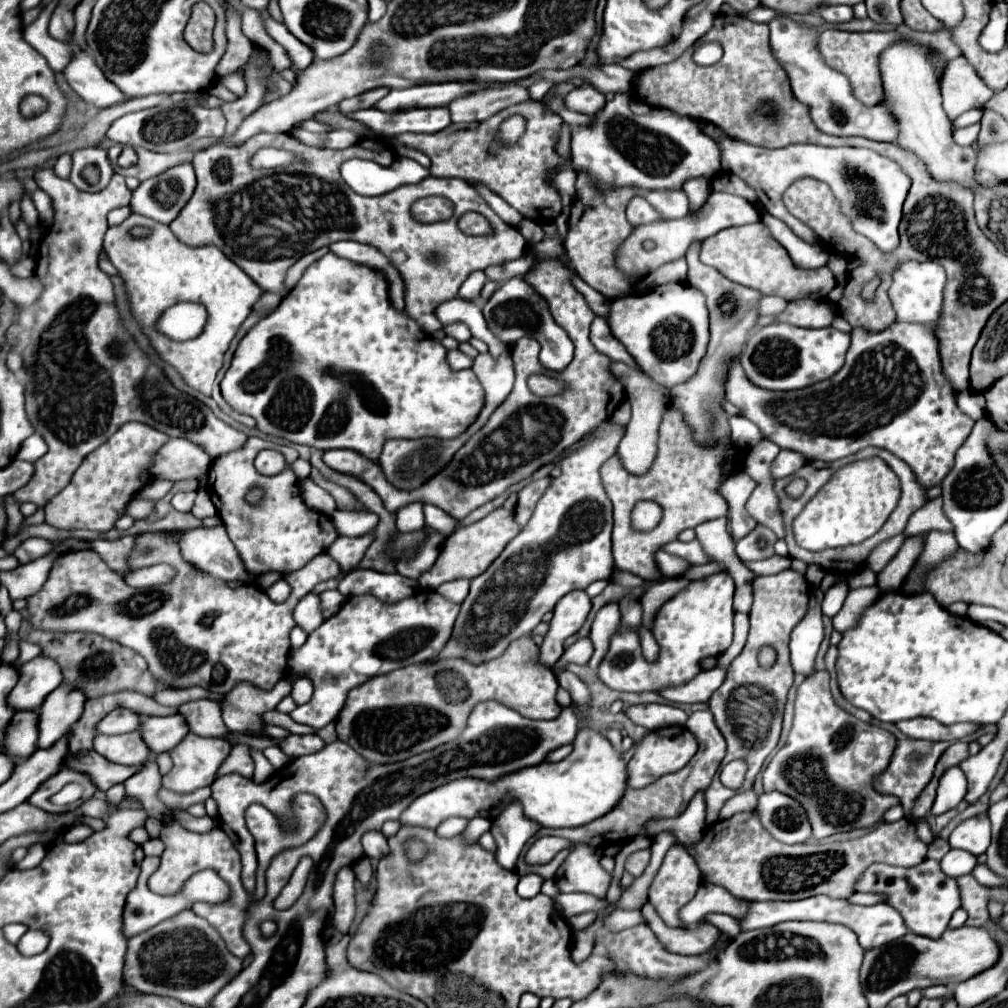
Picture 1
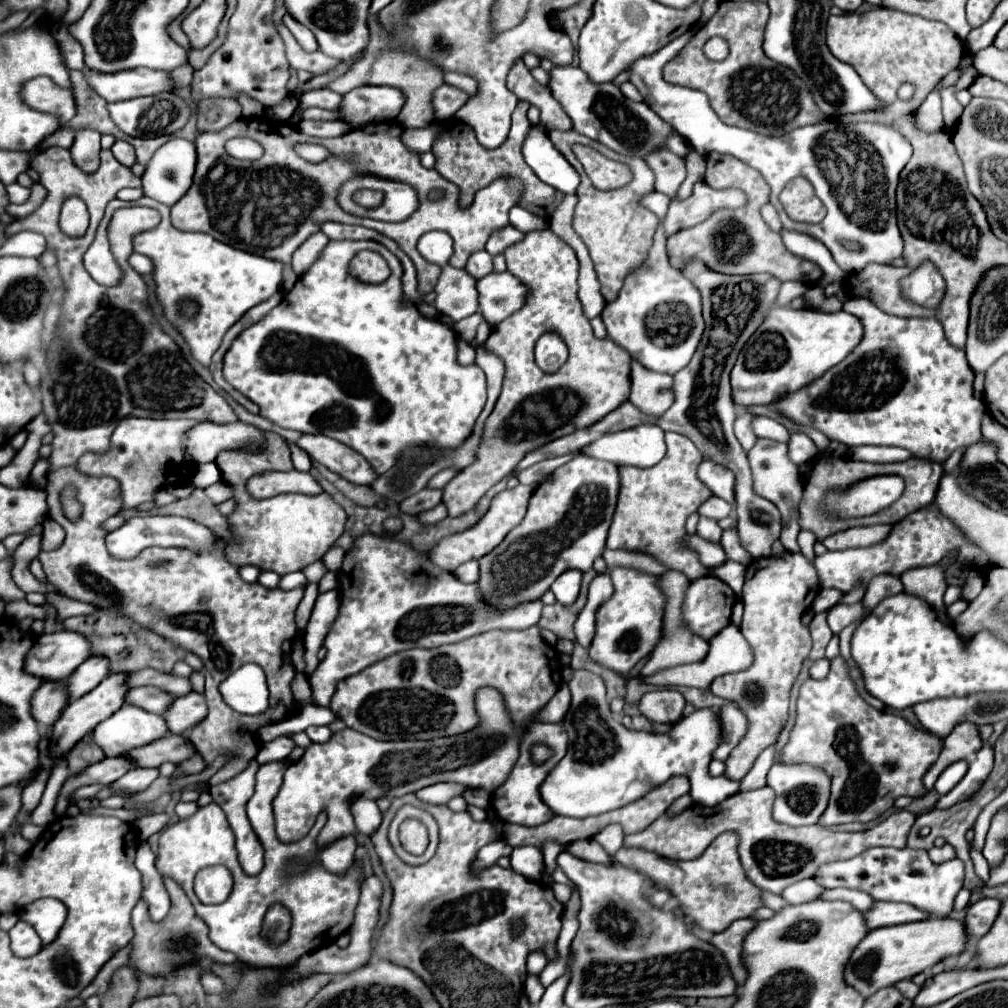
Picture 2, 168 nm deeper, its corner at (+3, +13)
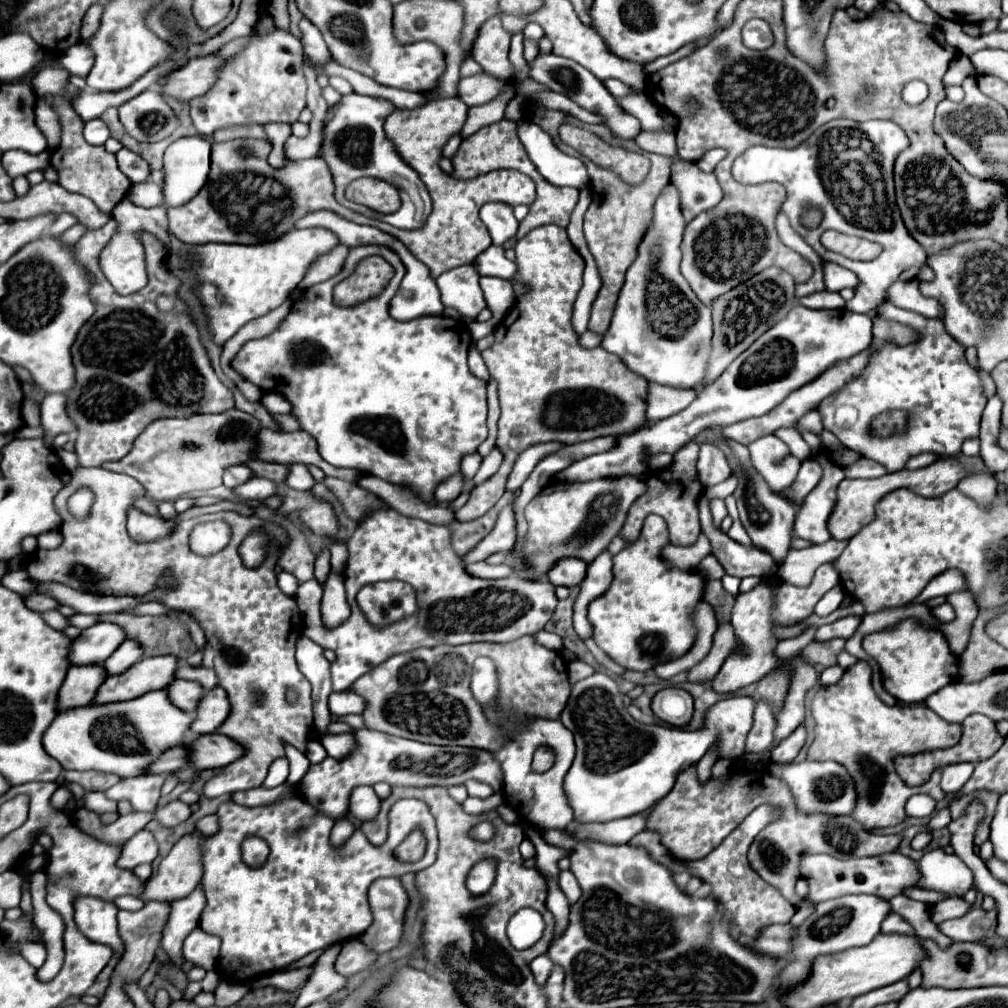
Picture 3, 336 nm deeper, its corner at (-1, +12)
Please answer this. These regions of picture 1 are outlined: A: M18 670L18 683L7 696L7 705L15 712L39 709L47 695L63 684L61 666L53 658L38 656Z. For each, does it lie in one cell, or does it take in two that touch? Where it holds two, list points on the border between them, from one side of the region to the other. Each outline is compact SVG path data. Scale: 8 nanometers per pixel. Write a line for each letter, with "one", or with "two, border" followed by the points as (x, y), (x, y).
A: one

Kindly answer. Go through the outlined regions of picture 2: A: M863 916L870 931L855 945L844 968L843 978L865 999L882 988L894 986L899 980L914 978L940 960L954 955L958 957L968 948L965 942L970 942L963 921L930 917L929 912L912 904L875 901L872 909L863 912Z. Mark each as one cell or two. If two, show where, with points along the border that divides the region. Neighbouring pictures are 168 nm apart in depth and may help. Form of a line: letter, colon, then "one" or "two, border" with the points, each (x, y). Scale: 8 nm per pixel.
A: two, border (930, 917), (919, 921), (875, 927), (870, 930)

